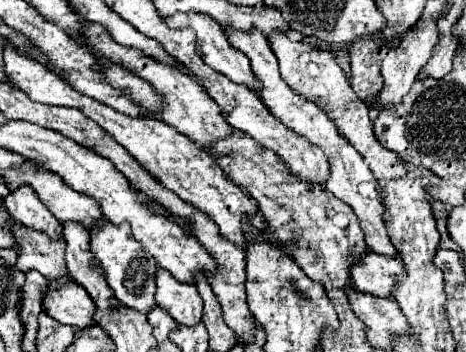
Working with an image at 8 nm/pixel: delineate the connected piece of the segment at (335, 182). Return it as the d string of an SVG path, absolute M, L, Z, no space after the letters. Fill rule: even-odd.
M226 30L228 40L234 44L236 50L244 52L252 64L252 72L254 76L260 80L262 90L260 90L260 98L262 102L270 108L270 112L282 120L290 130L296 130L298 134L302 134L310 144L318 146L328 162L330 162L330 178L326 182L326 190L332 192L338 200L346 202L354 214L358 216L358 222L366 234L366 244L372 252L376 254L384 254L384 256L394 256L398 258L398 250L394 250L394 244L390 242L388 234L386 234L386 224L384 224L384 206L382 206L382 196L380 196L380 186L378 182L374 182L374 174L370 174L366 162L362 160L362 156L354 150L354 146L350 146L350 142L346 142L340 134L338 128L334 126L334 122L326 116L326 112L322 108L318 108L318 104L302 98L300 94L296 94L280 76L278 72L278 62L274 52L268 46L268 40L262 38L260 32L240 32L240 30Z

